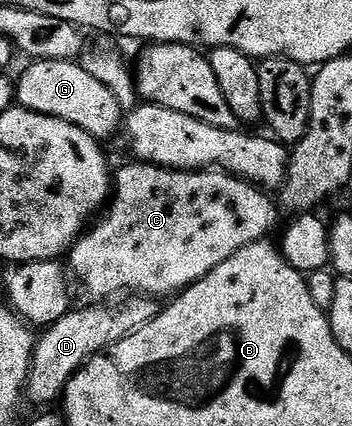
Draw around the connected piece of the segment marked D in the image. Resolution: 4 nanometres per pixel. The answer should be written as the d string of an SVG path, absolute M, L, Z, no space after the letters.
M134 295L123 301L126 301L123 305L98 303L90 307L94 309L71 308L56 323L41 330L42 337L40 333L35 340L30 370L26 376L24 397L27 402L30 400L34 405L46 405L42 407L53 406L50 404L53 401L55 404L61 398L62 390L76 375L76 371L85 367L95 355L111 349L116 343L120 343L120 339L140 331L140 327L159 315L159 302L145 295Z

